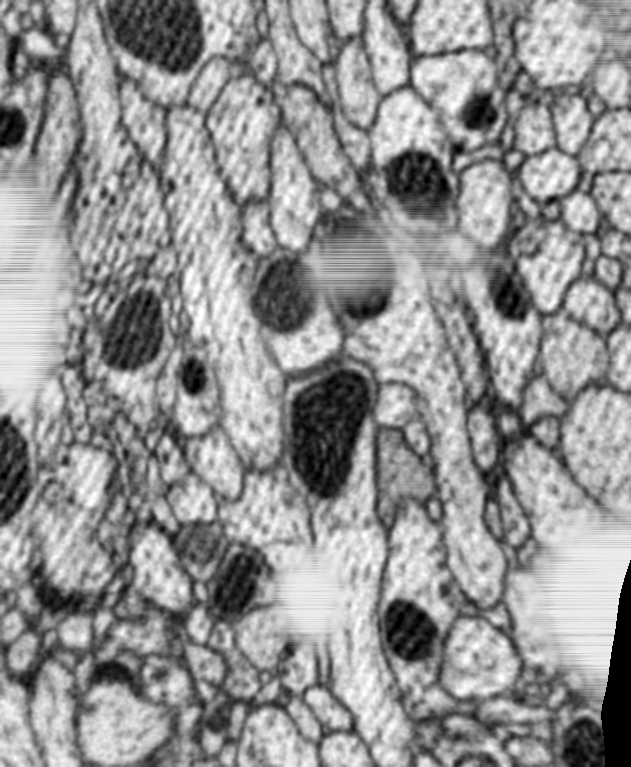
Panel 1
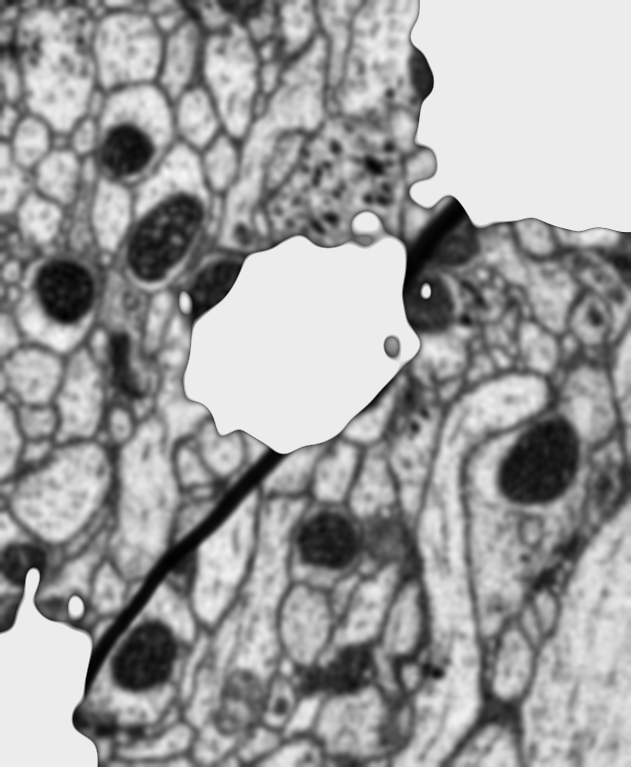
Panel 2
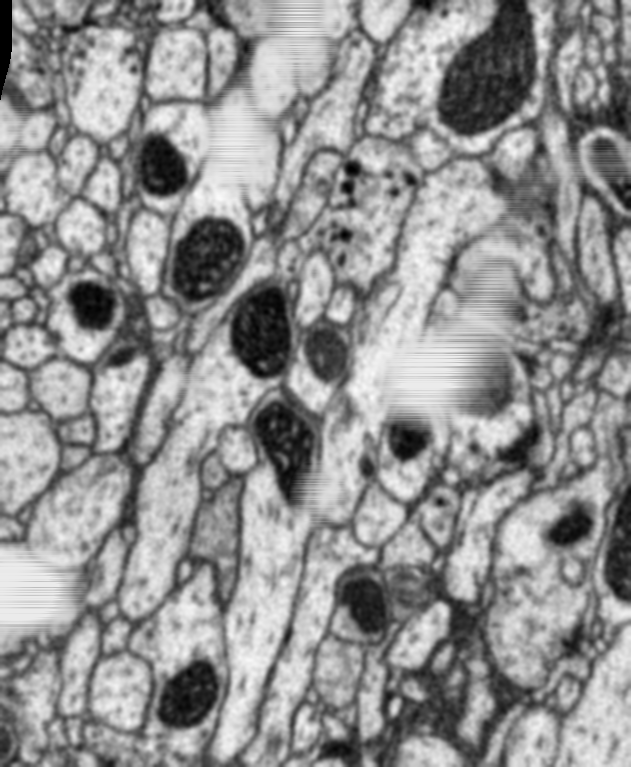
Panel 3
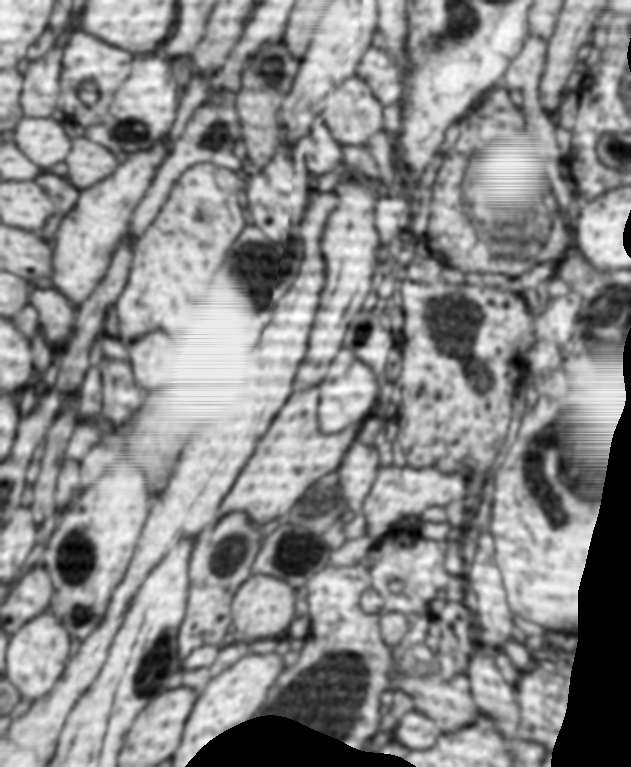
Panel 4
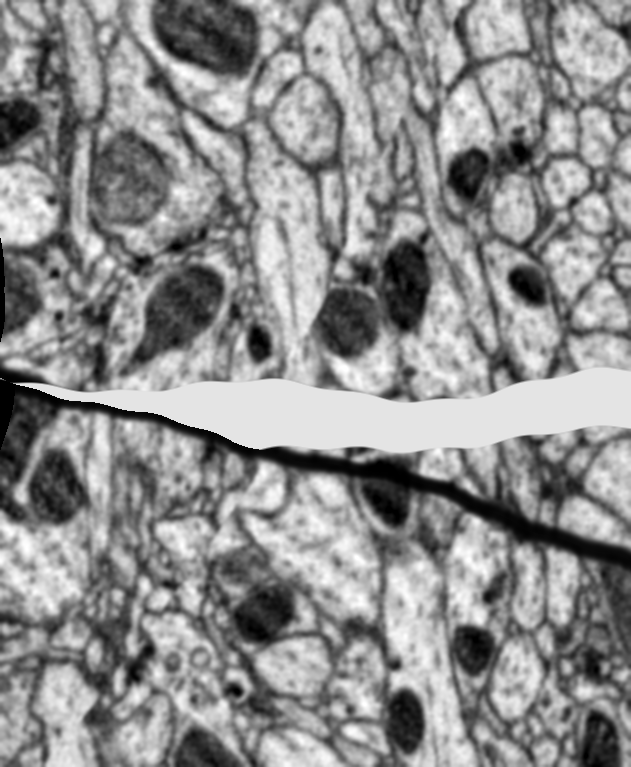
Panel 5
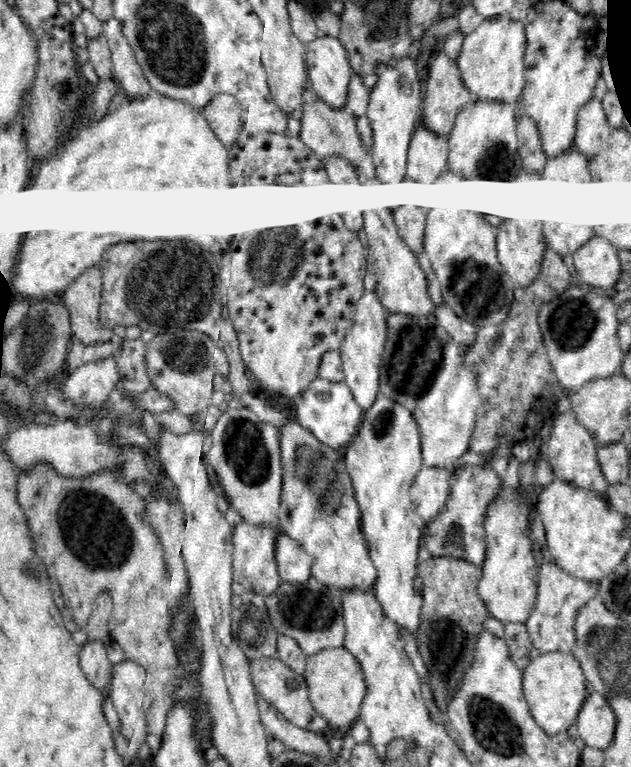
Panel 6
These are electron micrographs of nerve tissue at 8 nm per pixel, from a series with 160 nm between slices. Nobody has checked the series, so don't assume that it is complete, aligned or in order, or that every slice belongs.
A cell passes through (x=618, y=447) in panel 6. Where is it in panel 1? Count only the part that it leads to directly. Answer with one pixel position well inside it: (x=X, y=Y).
(x=537, y=399)

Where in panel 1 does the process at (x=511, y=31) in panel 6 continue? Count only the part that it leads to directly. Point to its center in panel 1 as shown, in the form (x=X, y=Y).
(x=449, y=18)

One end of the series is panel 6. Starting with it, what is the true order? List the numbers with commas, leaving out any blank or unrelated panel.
6, 2, 3, 1, 5, 4

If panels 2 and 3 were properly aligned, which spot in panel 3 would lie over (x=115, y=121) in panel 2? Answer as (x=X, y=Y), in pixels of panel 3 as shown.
(x=152, y=143)

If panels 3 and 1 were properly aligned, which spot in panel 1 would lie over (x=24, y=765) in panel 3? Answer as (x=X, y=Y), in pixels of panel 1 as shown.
(x=596, y=741)

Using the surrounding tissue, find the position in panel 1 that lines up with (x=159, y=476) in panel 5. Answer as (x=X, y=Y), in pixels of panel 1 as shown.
(x=105, y=463)

